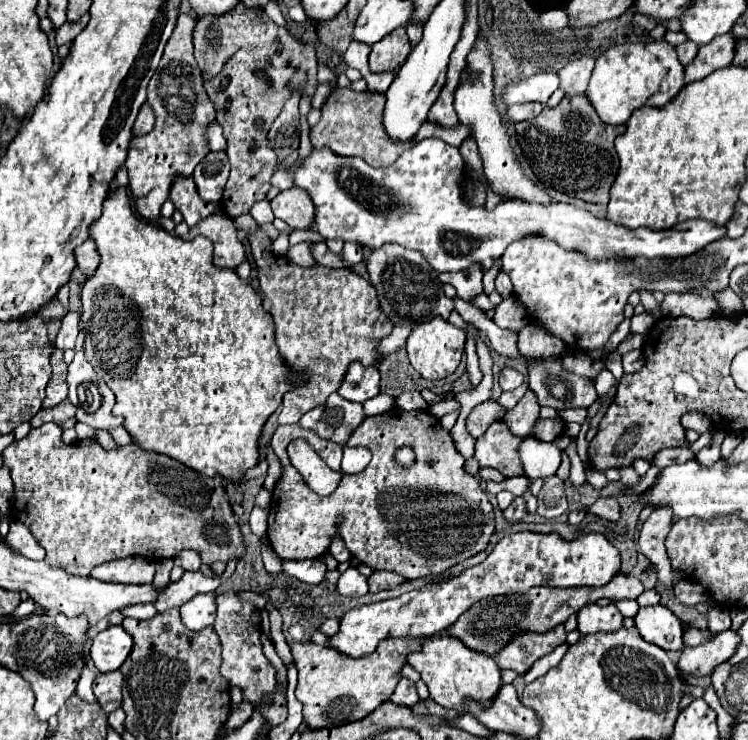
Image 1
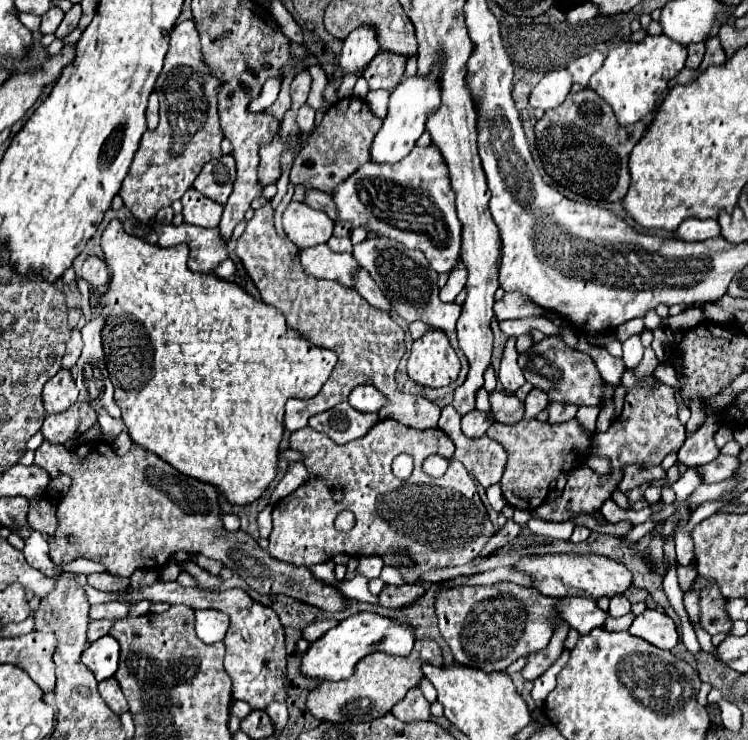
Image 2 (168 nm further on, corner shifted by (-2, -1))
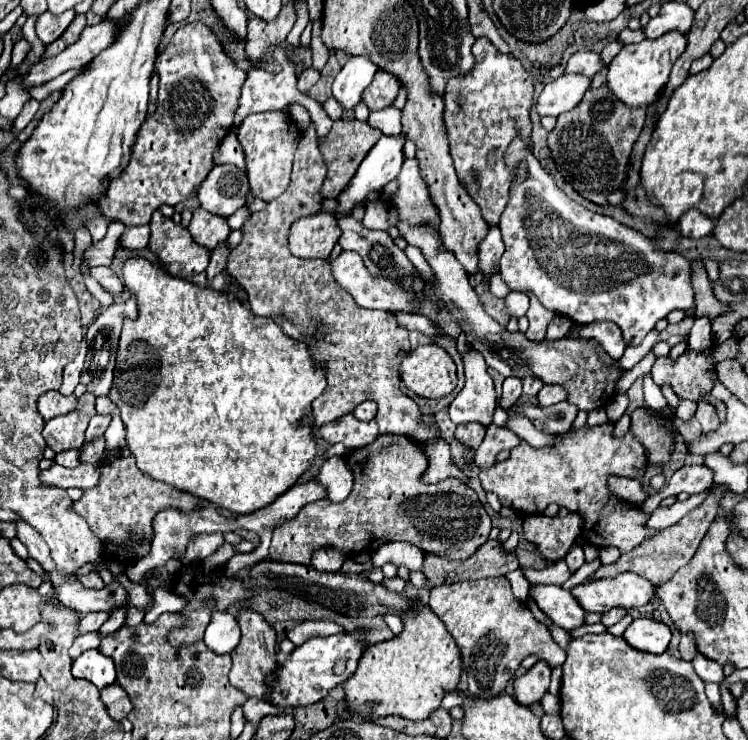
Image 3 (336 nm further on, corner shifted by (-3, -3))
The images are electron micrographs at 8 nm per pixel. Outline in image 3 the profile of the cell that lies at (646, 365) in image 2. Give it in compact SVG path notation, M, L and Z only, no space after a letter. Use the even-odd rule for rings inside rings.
M688 349L684 355L680 355L676 361L672 361L670 357L658 357L650 375L654 379L654 383L658 387L662 385L670 385L672 391L680 397L680 399L690 399L690 401L700 401L700 399L706 399L708 403L712 403L716 407L717 414L720 423L723 424L726 420L726 406L721 401L716 401L712 397L712 387L714 387L714 381L716 381L716 361L712 359L712 349L706 349L706 351L692 351Z

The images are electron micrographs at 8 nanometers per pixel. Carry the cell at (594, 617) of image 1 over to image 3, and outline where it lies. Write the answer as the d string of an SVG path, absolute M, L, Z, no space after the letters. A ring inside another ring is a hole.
M532 585L530 597L536 601L538 609L558 627L572 631L584 625L586 611L580 607L580 603L572 597L570 591L556 587L556 585Z

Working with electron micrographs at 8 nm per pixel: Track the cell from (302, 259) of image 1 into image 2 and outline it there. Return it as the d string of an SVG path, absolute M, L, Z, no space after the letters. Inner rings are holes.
M315 245L299 251L299 259L307 275L317 279L335 279L345 287L353 287L351 275L359 267L353 255L333 253L327 245Z

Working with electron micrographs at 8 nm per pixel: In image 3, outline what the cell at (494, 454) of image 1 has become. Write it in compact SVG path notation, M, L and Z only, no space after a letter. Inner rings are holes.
M614 423L596 425L590 429L556 435L556 443L534 449L526 441L510 451L510 459L496 463L492 469L480 471L482 487L500 497L504 507L524 511L528 515L542 513L550 503L566 507L582 517L582 537L594 547L616 547L620 553L632 551L646 541L656 529L648 529L646 515L638 505L614 495L608 487L608 477L630 477L642 483L646 473L646 453L638 445L634 433L614 437Z

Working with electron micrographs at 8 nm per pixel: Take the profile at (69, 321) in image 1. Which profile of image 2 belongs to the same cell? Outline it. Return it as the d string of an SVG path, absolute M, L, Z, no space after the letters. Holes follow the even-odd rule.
M73 329L73 331L71 331L71 339L69 339L69 343L67 343L67 351L65 351L65 355L63 355L63 367L71 369L71 367L77 363L79 355L81 355L81 347L83 347L81 331L79 331L79 329Z

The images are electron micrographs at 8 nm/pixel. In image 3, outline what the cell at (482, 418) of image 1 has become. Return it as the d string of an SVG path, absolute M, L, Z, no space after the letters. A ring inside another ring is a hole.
M464 423L464 425L458 425L456 427L456 433L454 435L456 435L456 439L462 445L466 445L470 449L476 449L482 443L482 439L484 439L486 429L480 423Z

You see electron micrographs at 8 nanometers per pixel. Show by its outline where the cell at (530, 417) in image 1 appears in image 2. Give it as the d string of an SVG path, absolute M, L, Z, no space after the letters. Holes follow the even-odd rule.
M531 389L531 393L525 399L525 413L523 419L533 419L539 411L543 411L547 407L549 399L541 389Z

